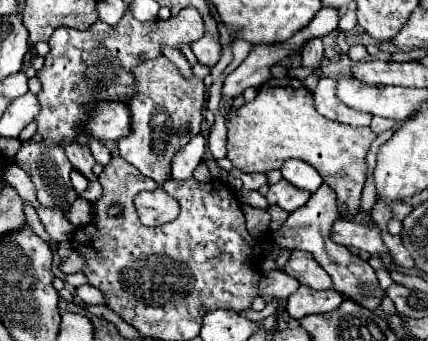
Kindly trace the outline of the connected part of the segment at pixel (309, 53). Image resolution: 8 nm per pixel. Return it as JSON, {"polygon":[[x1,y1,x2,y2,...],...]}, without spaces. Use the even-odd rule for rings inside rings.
{"polygon":[[312,39,304,45,302,49,302,59,300,59,300,67,310,67,316,69,320,59,322,59,324,47,322,47,322,39]]}

